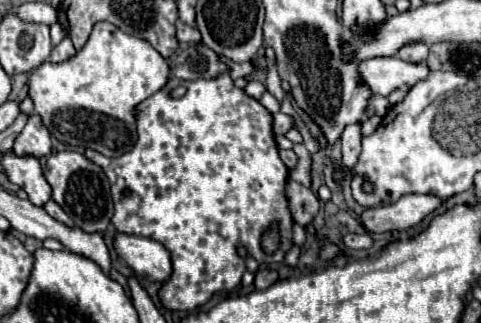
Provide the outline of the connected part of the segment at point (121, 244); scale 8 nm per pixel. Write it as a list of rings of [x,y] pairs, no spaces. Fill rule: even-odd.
[[[117,235],[115,249],[129,263],[129,267],[135,271],[137,277],[149,277],[157,283],[165,283],[173,273],[169,251],[153,239],[141,239],[135,235]]]

